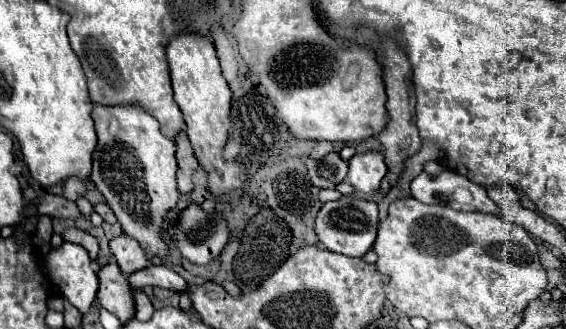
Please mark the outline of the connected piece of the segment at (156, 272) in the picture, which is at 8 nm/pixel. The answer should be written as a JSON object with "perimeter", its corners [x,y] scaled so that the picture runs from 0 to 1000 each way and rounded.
{"perimeter":[[[263,805],[242,830],[235,830],[228,842],[228,866],[231,878],[253,878],[256,866],[281,866],[281,872],[295,872],[295,878],[306,878],[306,884],[323,884],[323,872],[330,872],[330,854],[313,836],[309,824],[302,824],[299,812],[274,812],[274,805]]]}

